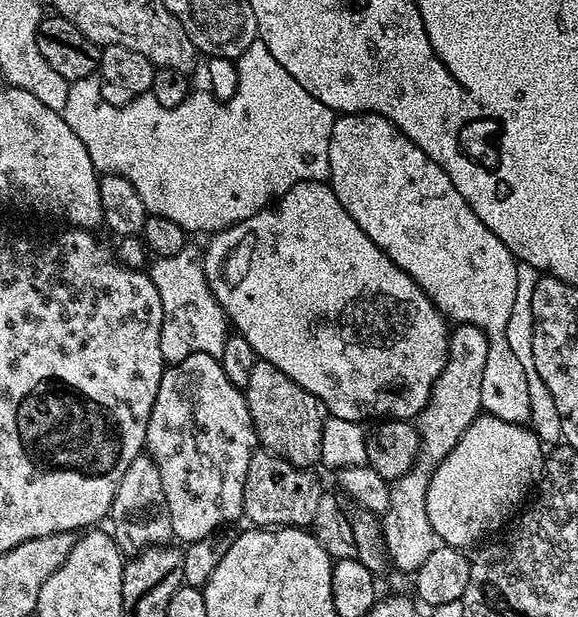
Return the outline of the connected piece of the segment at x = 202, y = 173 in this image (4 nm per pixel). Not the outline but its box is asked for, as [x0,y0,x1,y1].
[61,37,337,233]

